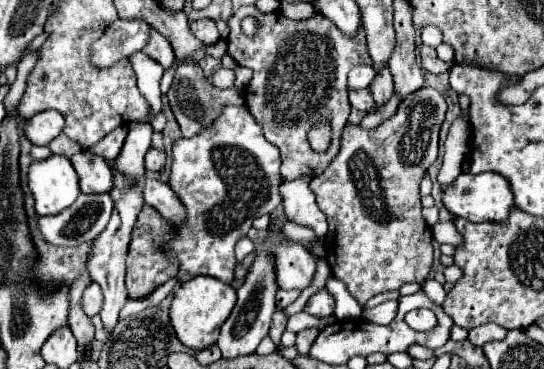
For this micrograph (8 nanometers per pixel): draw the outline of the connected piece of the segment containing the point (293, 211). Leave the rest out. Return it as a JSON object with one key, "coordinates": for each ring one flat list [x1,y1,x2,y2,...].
{"coordinates":[[295,179,289,183,281,183,279,193,283,199,287,221,313,229,315,237,323,241,327,235,327,219,315,203,315,195,309,189,309,179]]}

